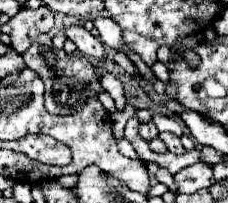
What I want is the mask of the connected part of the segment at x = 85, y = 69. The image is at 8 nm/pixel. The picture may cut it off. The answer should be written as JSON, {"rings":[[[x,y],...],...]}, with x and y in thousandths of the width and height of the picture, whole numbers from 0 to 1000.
{"rings":[[[171,177],[136,236],[101,266],[110,325],[127,325],[136,345],[154,345],[197,414],[197,532],[215,562],[329,562],[346,552],[390,483],[408,483],[434,443],[443,414],[425,394],[417,365],[417,325],[373,286],[355,286],[346,266],[294,266],[276,246],[241,246],[224,217],[215,177]]]}

